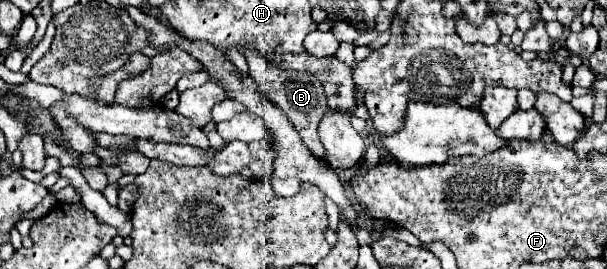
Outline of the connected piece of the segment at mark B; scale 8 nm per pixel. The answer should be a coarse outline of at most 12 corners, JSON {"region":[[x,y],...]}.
{"region":[[250,48],[248,72],[316,158],[326,94],[310,72],[286,72]]}

